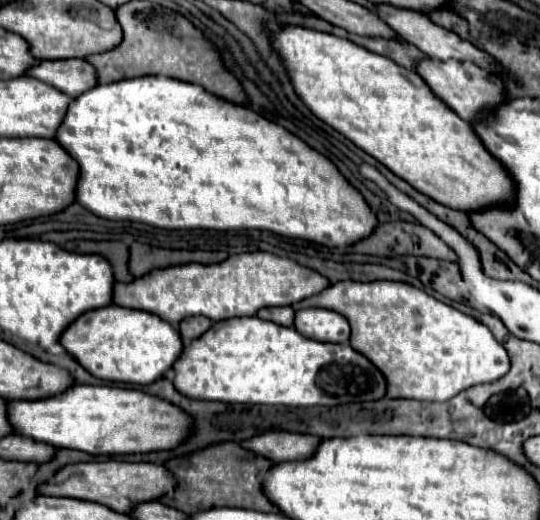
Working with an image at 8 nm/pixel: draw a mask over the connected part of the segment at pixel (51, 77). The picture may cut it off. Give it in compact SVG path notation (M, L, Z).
M63 59L63 61L41 61L29 67L25 75L35 77L69 97L77 97L83 91L95 87L95 69L85 59Z

